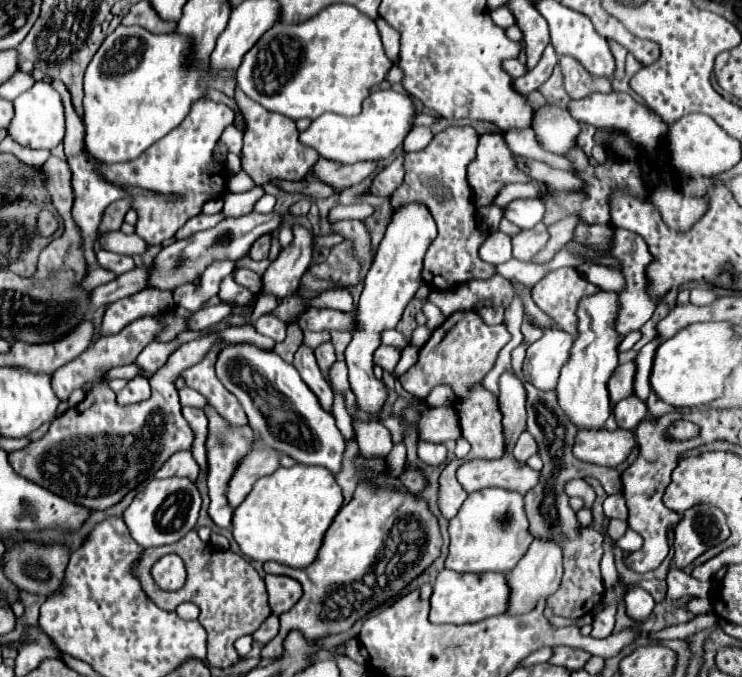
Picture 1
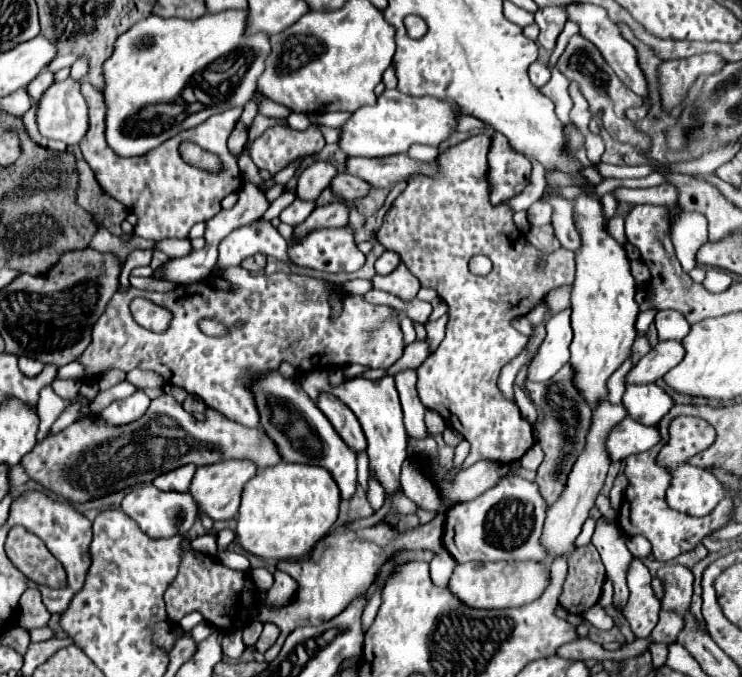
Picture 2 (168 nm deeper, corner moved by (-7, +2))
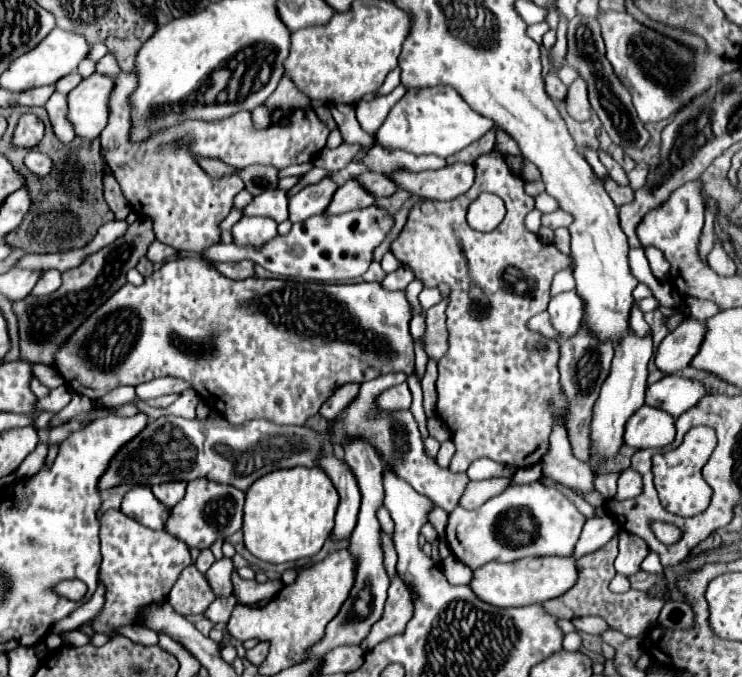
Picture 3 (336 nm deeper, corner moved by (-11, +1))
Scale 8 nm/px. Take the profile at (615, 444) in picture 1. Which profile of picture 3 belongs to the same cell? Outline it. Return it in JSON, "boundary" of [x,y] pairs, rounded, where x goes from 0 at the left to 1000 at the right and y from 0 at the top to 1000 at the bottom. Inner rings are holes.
{"boundary":[[[867,597],[842,626],[842,656],[853,662],[894,662],[910,647],[910,614]]]}

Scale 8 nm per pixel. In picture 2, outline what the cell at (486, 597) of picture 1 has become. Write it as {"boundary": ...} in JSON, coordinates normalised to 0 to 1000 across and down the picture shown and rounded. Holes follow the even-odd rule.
{"boundary":[[[670,829],[670,832],[624,832],[616,835],[605,873],[635,900],[683,900],[705,897],[721,888],[737,867],[737,838],[721,829]]]}

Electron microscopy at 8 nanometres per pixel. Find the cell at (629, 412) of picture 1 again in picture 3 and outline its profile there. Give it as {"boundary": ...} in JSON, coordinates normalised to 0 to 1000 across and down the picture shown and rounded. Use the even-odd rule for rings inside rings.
{"boundary":[[[902,552],[872,573],[869,594],[883,603],[894,603],[912,617],[934,603],[947,585],[953,585],[953,573],[945,564],[915,552]]]}

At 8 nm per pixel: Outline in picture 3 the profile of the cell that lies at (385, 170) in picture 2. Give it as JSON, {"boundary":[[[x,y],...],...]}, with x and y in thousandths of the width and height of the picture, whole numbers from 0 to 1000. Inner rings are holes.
{"boundary":[[[608,242],[578,254],[538,251],[527,260],[543,281],[573,295],[611,295],[640,272],[640,248],[635,242]]]}

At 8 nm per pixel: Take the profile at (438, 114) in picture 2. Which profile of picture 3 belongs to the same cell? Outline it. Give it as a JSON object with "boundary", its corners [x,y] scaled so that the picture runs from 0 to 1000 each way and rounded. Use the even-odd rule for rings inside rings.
{"boundary":[[[608,127],[581,130],[551,130],[546,142],[527,160],[524,171],[508,192],[505,204],[519,219],[540,219],[557,227],[586,227],[594,233],[611,230],[613,225],[643,210],[664,189],[664,180],[643,168]]]}

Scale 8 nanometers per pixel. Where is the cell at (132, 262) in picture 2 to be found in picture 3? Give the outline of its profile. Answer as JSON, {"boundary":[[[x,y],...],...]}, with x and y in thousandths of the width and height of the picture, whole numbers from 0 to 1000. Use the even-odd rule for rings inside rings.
{"boundary":[[[209,355],[209,357],[201,363],[198,381],[201,381],[204,387],[220,387],[220,384],[233,381],[233,378],[239,378],[239,375],[241,375],[241,369],[236,369],[236,366],[230,366],[230,363]]]}

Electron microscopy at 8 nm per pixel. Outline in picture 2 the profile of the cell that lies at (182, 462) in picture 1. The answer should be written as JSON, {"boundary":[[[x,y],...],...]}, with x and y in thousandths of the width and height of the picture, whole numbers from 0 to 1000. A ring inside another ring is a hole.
{"boundary":[[[255,684],[255,687],[247,687],[241,693],[233,693],[228,699],[214,702],[206,710],[206,716],[220,722],[220,725],[225,725],[225,722],[230,722],[230,725],[255,725],[255,716],[257,716],[257,708],[260,708],[263,696],[265,696],[265,687]]]}

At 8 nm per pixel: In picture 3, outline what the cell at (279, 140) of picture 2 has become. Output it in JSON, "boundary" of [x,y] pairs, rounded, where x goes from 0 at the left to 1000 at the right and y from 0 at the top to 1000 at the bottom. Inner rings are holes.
{"boundary":[[[163,106],[158,112],[155,136],[150,136],[147,183],[136,195],[136,225],[179,310],[206,325],[212,355],[247,372],[271,375],[276,366],[295,360],[295,331],[311,313],[314,292],[327,281],[327,266],[319,260],[322,251],[338,242],[365,242],[371,248],[387,248],[389,242],[419,239],[438,219],[443,201],[441,186],[430,177],[425,162],[414,157],[395,162],[384,186],[368,183],[363,189],[346,192],[341,186],[338,165],[325,162],[309,174],[287,180],[249,177],[233,189],[204,198],[198,207],[182,210],[174,204],[174,145],[182,130],[182,106]],[[265,230],[292,233],[317,248],[317,257],[287,263],[268,245],[268,239],[263,236]]]}

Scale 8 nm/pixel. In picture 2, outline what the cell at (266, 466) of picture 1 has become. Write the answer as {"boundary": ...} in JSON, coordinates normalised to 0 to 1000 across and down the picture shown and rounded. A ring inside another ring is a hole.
{"boundary":[[[309,678],[290,687],[268,690],[263,699],[263,708],[257,710],[257,731],[263,731],[263,740],[268,746],[268,755],[276,755],[287,770],[309,770],[319,761],[325,725],[330,713],[346,702],[346,687],[341,681],[325,681],[325,678]]]}

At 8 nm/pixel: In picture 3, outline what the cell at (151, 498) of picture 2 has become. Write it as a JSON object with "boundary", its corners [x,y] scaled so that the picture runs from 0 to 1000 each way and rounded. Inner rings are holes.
{"boundary":[[[182,718],[174,724],[163,742],[163,756],[204,783],[217,783],[220,768],[225,768],[225,750],[209,739],[201,718]]]}

